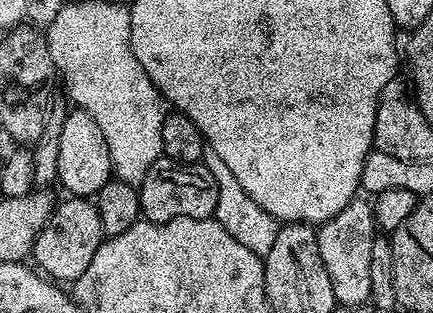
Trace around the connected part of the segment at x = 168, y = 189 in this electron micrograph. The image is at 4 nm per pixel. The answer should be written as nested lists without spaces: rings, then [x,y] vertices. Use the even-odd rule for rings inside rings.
[[[159,157],[147,168],[147,176],[139,183],[140,213],[144,221],[166,222],[176,218],[211,218],[217,213],[219,188],[208,165],[201,162],[183,164]]]

